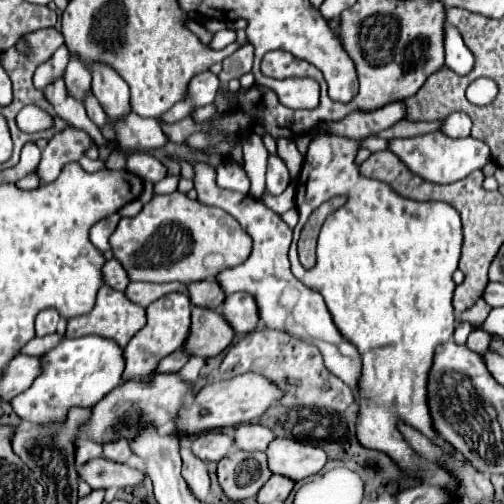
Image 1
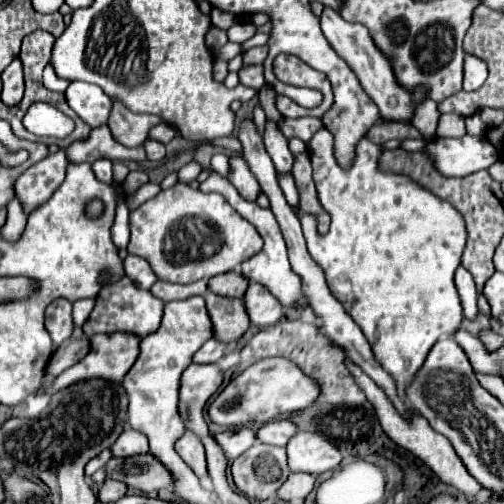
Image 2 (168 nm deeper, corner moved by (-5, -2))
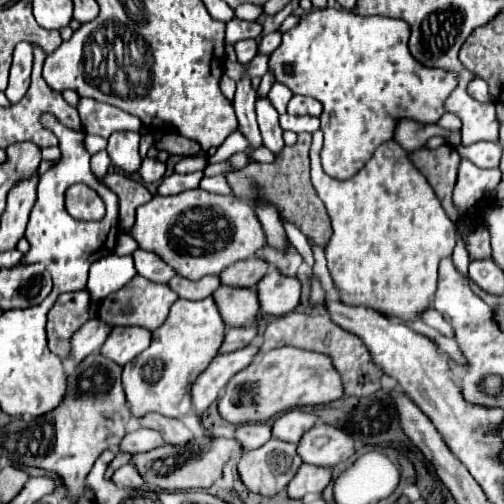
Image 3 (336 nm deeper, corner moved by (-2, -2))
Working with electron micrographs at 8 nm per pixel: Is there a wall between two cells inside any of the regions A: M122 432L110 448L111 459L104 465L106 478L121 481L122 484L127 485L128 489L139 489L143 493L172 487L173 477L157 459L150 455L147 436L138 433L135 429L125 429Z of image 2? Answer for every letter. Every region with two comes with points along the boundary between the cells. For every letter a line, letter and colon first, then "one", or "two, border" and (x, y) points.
A: two, border (148, 452), (123, 457), (112, 456)

